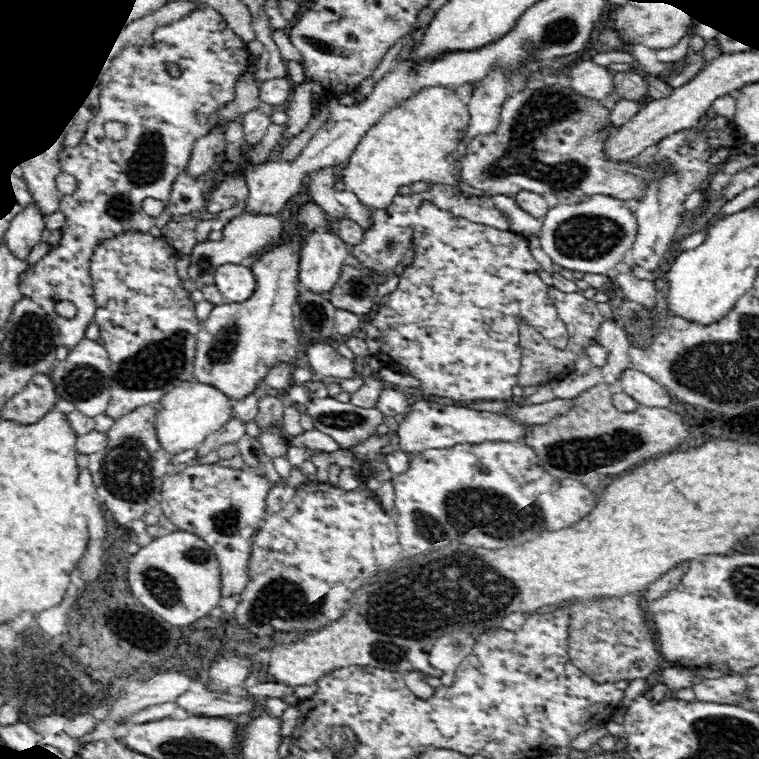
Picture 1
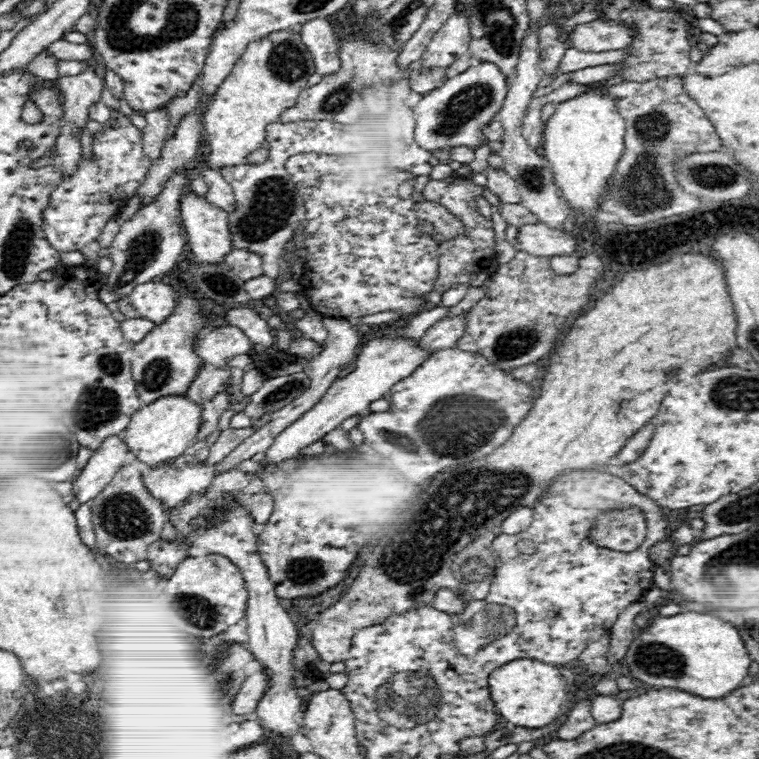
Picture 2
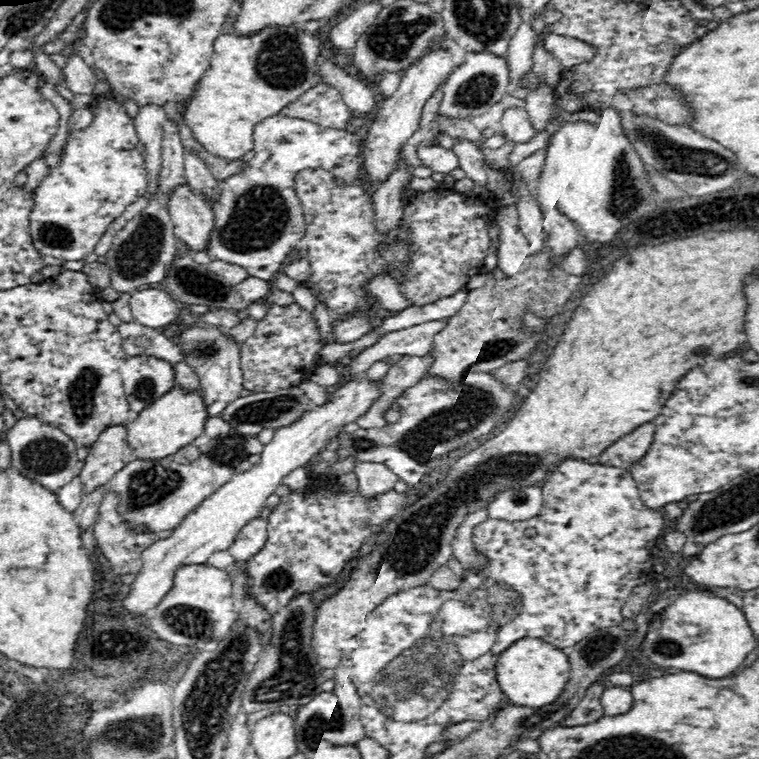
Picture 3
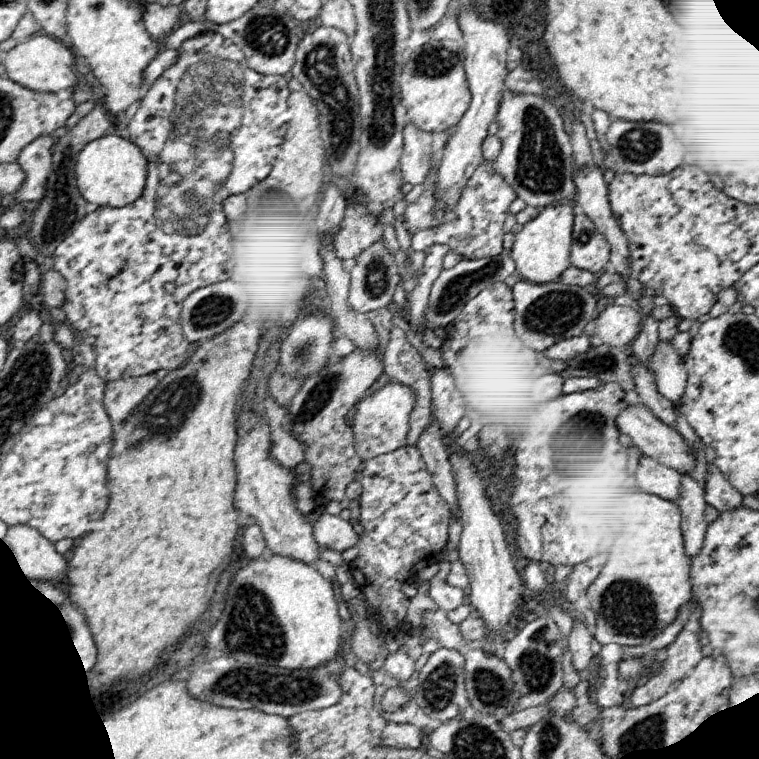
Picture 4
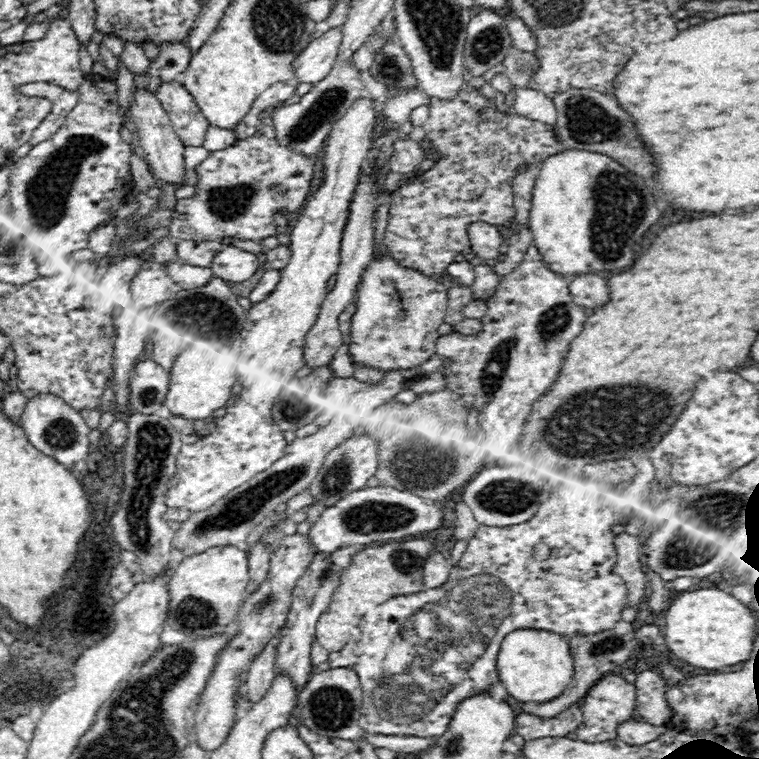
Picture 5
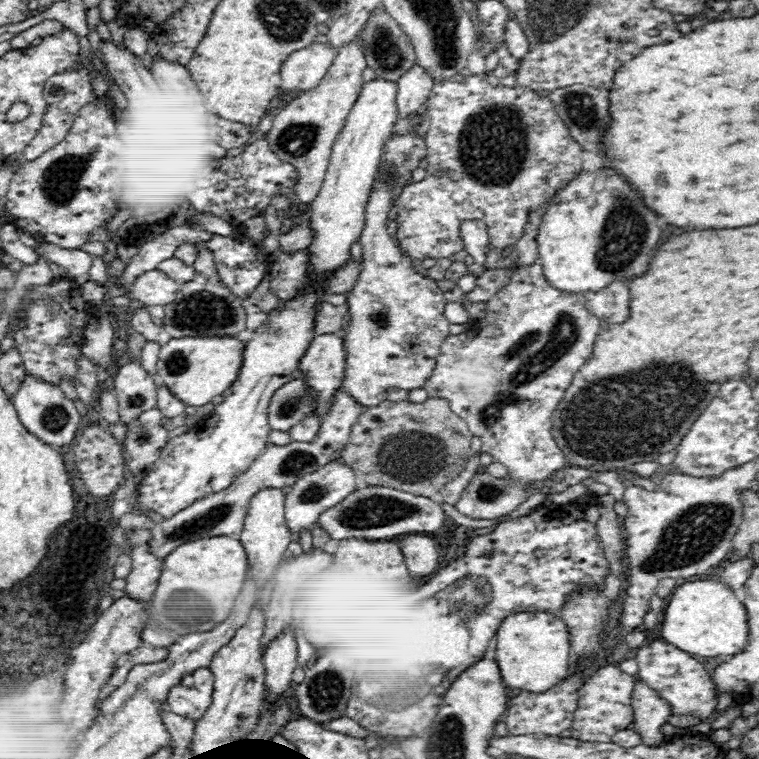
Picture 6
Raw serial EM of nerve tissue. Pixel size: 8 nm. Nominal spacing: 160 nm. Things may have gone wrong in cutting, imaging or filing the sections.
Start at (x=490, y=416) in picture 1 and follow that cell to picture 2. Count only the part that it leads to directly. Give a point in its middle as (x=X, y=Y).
(x=381, y=364)

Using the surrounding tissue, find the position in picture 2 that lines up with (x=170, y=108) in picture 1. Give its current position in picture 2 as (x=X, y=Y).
(x=22, y=166)

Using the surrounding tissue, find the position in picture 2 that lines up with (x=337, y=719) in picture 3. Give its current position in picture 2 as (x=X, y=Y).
(x=332, y=729)

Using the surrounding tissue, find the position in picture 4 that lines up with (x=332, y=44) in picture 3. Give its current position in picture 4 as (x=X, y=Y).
(x=586, y=637)

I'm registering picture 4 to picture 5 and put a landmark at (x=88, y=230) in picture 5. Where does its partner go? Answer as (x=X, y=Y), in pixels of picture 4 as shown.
(x=701, y=346)

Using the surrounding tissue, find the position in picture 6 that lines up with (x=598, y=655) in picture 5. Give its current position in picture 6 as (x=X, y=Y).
(x=591, y=652)

